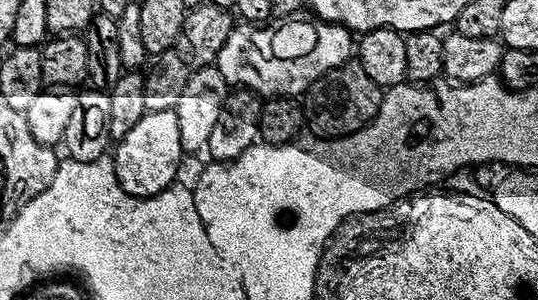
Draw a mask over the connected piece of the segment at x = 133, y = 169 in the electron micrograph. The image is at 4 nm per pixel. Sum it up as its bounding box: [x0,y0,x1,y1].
[113,110,185,198]

